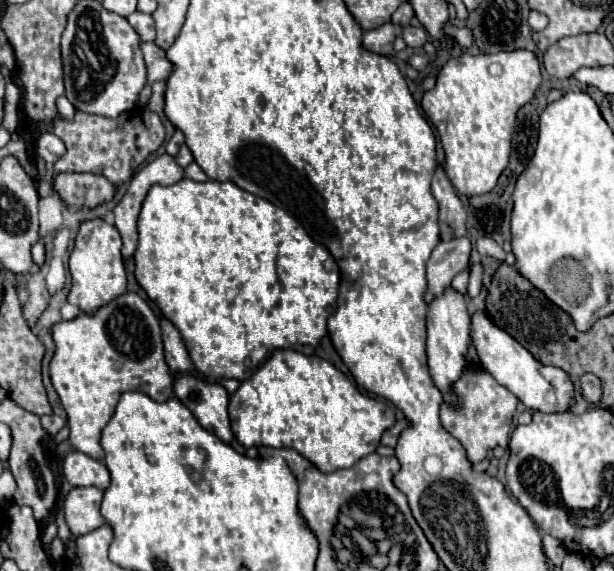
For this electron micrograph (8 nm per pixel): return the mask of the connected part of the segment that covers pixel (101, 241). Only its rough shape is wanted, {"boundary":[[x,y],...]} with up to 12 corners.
{"boundary":[[81,222],[69,304],[95,312],[127,290],[121,236]]}

